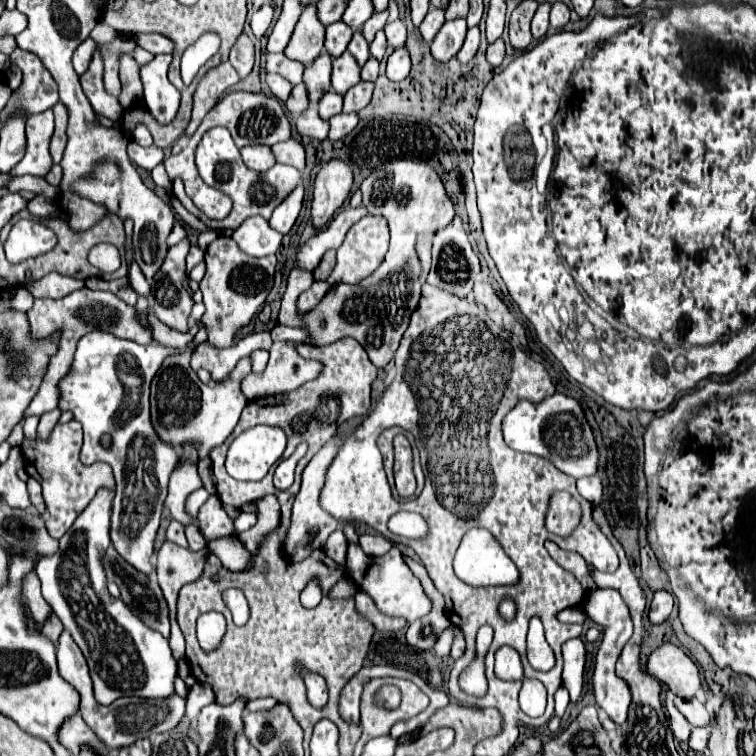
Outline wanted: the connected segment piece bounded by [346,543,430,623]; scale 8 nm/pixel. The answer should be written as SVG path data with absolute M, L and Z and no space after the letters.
M348 543L346 569L348 569L348 575L354 579L354 583L358 585L358 589L364 591L368 597L372 597L372 601L376 603L380 613L384 613L388 617L402 617L402 619L406 619L406 623L412 623L418 617L428 613L430 599L424 595L418 577L402 561L402 555L396 545L382 557L370 557L362 551L362 547L358 543Z

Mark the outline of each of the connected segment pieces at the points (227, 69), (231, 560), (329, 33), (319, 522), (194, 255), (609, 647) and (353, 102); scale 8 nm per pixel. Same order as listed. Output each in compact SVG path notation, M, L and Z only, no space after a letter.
M230 61L220 63L218 67L212 67L210 71L206 71L206 75L200 79L196 93L194 93L194 107L192 107L192 119L184 131L186 137L192 137L196 127L200 125L200 121L204 119L204 115L218 103L218 99L222 97L222 93L226 89L230 89L232 85L236 85L240 81L238 73L234 71L234 67L230 65Z
M222 537L222 539L210 541L208 547L214 555L220 557L222 565L228 567L228 569L238 569L240 571L250 563L250 555L248 555L246 547L234 537Z
M342 21L328 25L326 27L326 41L324 41L326 53L330 57L340 57L346 51L346 47L348 47L348 43L352 39L352 33L354 31L348 25L344 25Z
M330 439L312 459L310 463L306 465L304 473L302 473L302 485L300 485L300 491L294 499L294 505L292 505L292 521L290 521L290 529L286 533L286 539L284 539L284 557L288 557L288 561L304 561L314 549L322 549L328 535L332 531L338 529L338 521L328 515L320 503L318 503L318 495L320 495L320 489L324 485L324 475L326 475L326 469L328 465L332 463L332 459L336 457L338 453L338 445L340 445L340 439Z
M190 245L188 257L186 257L186 275L190 275L192 267L194 267L196 263L200 263L200 261L204 261L204 251L202 251L202 249L198 249L196 245Z
M596 589L594 593L590 593L590 601L586 605L586 615L603 629L602 643L598 647L594 671L592 671L594 699L596 699L596 705L600 709L604 709L616 725L622 725L626 721L628 707L630 707L630 689L620 677L616 677L615 663L624 645L633 634L632 619L630 619L628 607L624 605L624 599L614 589Z
M358 83L344 95L344 113L358 113L372 99L372 83Z

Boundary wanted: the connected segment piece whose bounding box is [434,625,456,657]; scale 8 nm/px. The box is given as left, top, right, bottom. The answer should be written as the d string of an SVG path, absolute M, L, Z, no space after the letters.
M450 625L450 629L446 629L444 633L440 633L440 637L438 637L436 645L434 645L434 649L436 649L436 653L440 657L446 657L450 653L450 647L452 647L452 641L454 641L454 631L456 631L456 627Z

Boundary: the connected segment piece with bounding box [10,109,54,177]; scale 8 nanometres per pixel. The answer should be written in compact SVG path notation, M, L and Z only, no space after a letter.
M52 109L34 113L26 123L26 153L18 165L12 167L12 175L36 175L44 177L52 167L52 157L48 151L50 137L54 133L54 115Z

